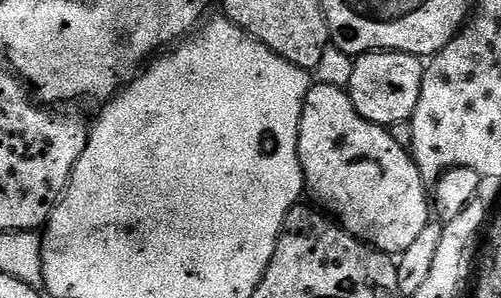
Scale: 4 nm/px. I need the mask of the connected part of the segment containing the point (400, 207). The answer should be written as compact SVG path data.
M316 83L309 89L300 116L300 166L307 192L321 201L319 204L335 218L340 228L381 253L404 253L406 247L418 239L422 227L430 224L430 193L424 190L426 183L412 161L411 152L398 147L385 126L360 117L351 97L341 86L339 89L336 85Z

